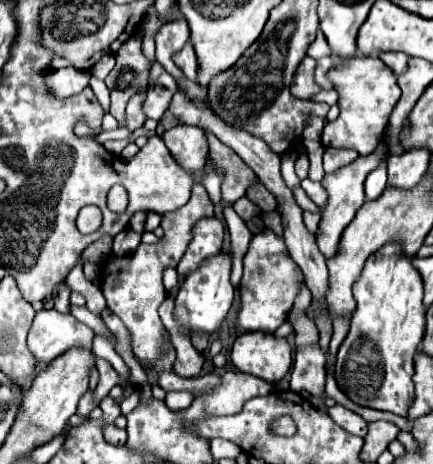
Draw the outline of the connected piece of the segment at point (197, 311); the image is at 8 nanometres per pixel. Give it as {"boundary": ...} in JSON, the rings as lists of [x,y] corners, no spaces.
{"boundary":[[[220,252],[208,256],[194,272],[190,272],[176,296],[176,318],[180,324],[188,324],[190,330],[204,330],[212,334],[218,330],[222,320],[226,318],[232,302],[234,302],[234,286],[230,284],[232,270],[232,252]]]}

